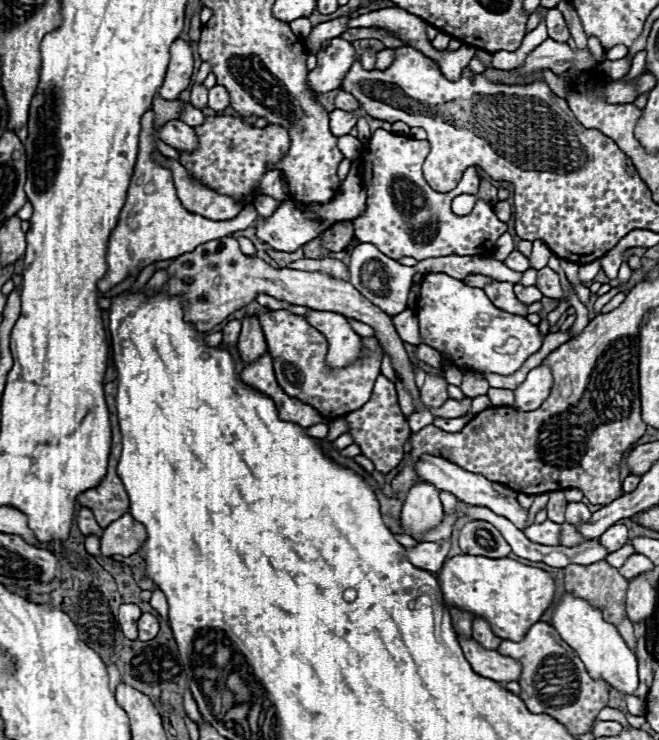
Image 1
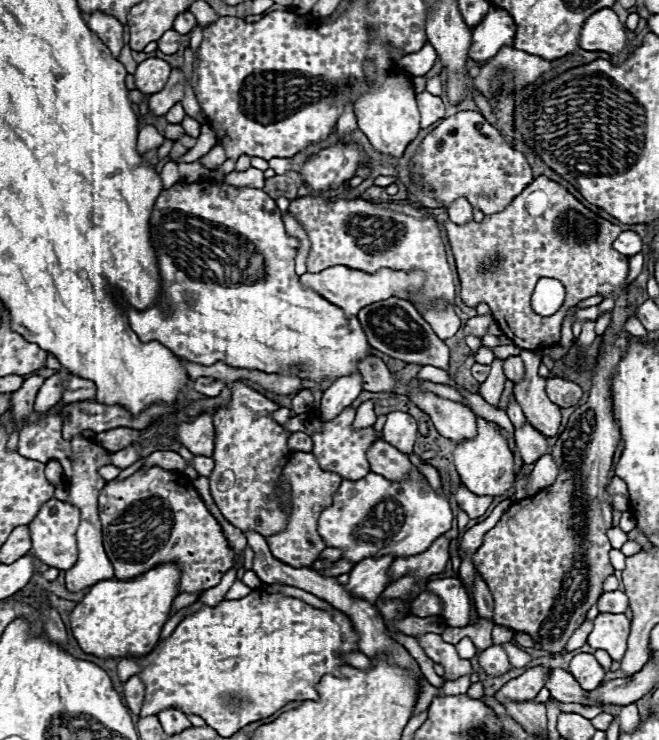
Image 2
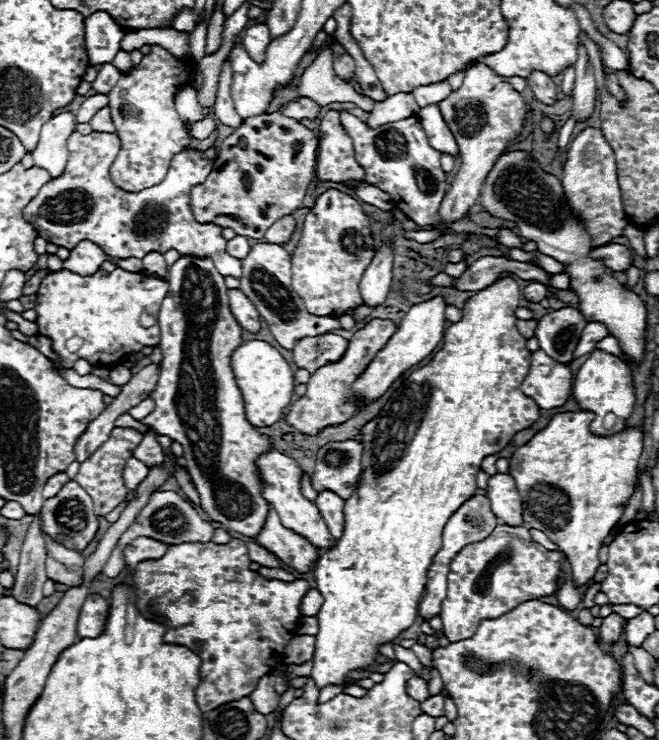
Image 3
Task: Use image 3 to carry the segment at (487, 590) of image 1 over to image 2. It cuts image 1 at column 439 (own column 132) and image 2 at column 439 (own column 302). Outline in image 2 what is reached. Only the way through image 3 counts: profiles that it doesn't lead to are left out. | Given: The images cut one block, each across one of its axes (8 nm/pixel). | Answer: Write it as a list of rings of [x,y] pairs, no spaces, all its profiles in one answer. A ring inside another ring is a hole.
[[[442,578],[442,580],[428,582],[428,590],[432,590],[444,602],[442,618],[446,620],[446,624],[450,624],[454,628],[468,626],[470,598],[458,578]]]

